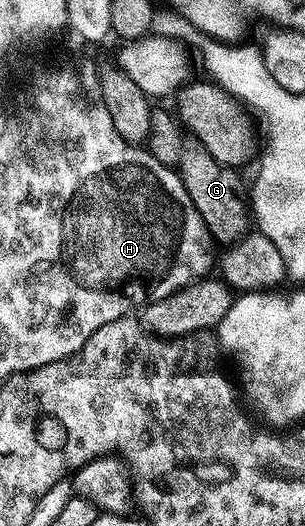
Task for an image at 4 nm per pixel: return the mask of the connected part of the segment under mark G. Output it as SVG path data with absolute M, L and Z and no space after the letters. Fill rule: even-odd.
M190 136L185 139L176 169L201 219L219 230L218 238L222 244L233 244L247 233L248 190L242 187L242 178L238 175L241 173L235 167L222 166L212 156L212 152L208 152L208 148Z

